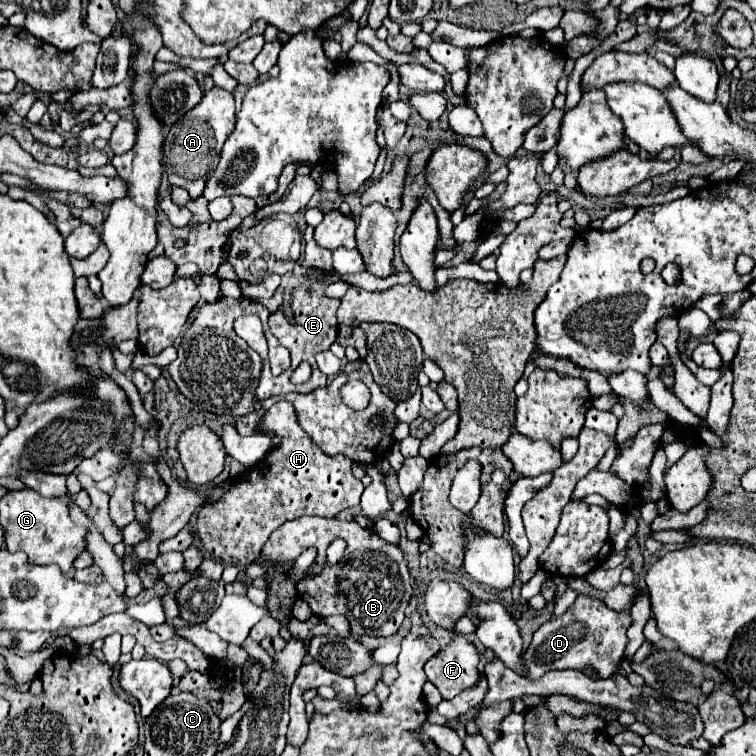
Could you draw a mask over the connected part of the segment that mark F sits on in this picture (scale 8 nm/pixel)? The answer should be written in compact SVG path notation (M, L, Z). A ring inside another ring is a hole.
M455 638L447 650L441 650L425 664L425 674L449 700L481 680L479 652L465 638Z

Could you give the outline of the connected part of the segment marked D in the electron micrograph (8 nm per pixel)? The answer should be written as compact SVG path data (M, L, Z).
M577 596L575 604L557 620L545 622L531 640L531 646L523 654L527 668L525 678L539 678L549 670L581 670L591 668L599 678L611 678L623 660L623 650L627 646L627 628L631 626L631 616L627 612L611 610L603 600L593 596Z

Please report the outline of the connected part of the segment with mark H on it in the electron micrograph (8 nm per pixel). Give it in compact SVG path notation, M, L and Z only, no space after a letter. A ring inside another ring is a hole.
M289 402L271 406L261 418L259 426L277 436L279 446L271 448L261 466L251 468L243 476L231 478L229 490L221 500L207 502L197 512L197 538L201 550L231 566L247 566L259 562L261 546L269 534L287 520L299 516L337 516L341 510L357 506L363 494L363 484L351 472L353 462L343 456L329 458L309 436L301 430Z

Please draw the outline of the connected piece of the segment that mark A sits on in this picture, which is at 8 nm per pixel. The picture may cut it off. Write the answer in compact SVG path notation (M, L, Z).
M215 86L213 90L203 94L203 100L199 102L197 108L189 110L183 118L179 118L171 126L171 130L165 138L163 162L165 162L167 180L171 182L171 186L185 188L193 200L201 198L207 178L217 170L223 144L229 138L229 134L233 132L233 128L235 128L233 94Z

